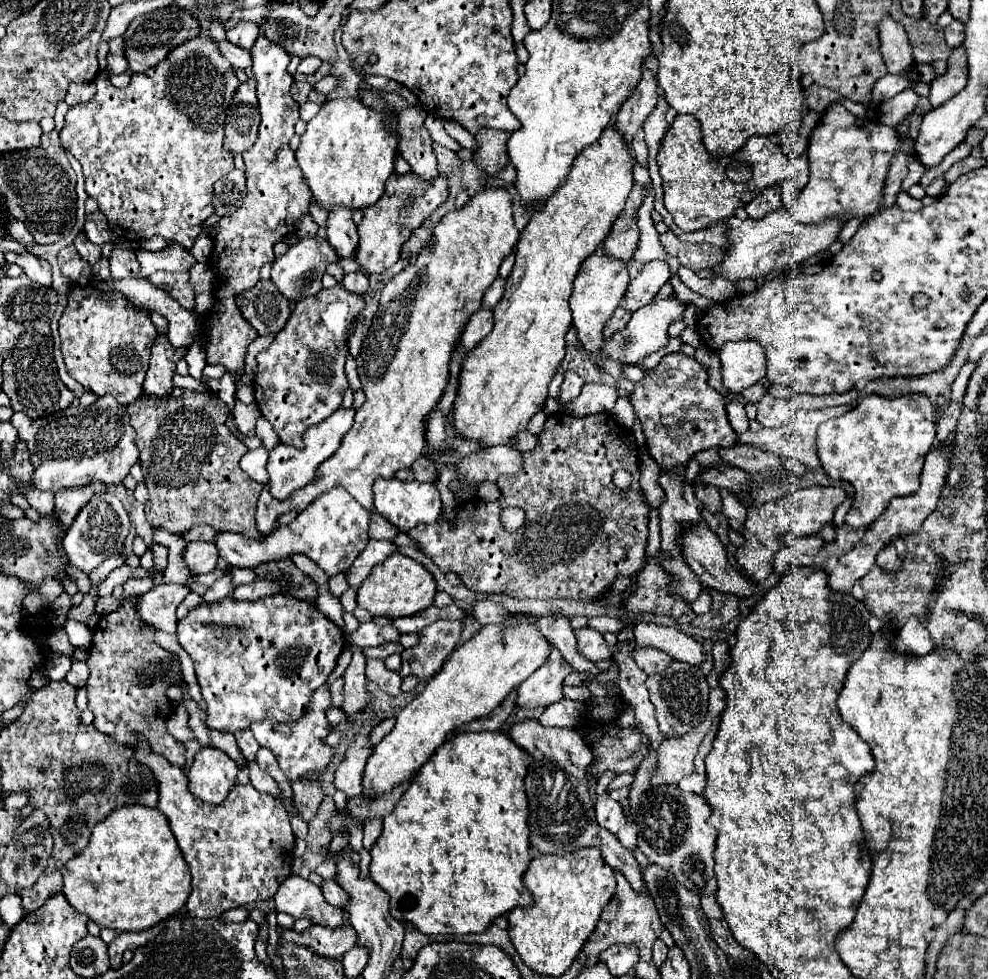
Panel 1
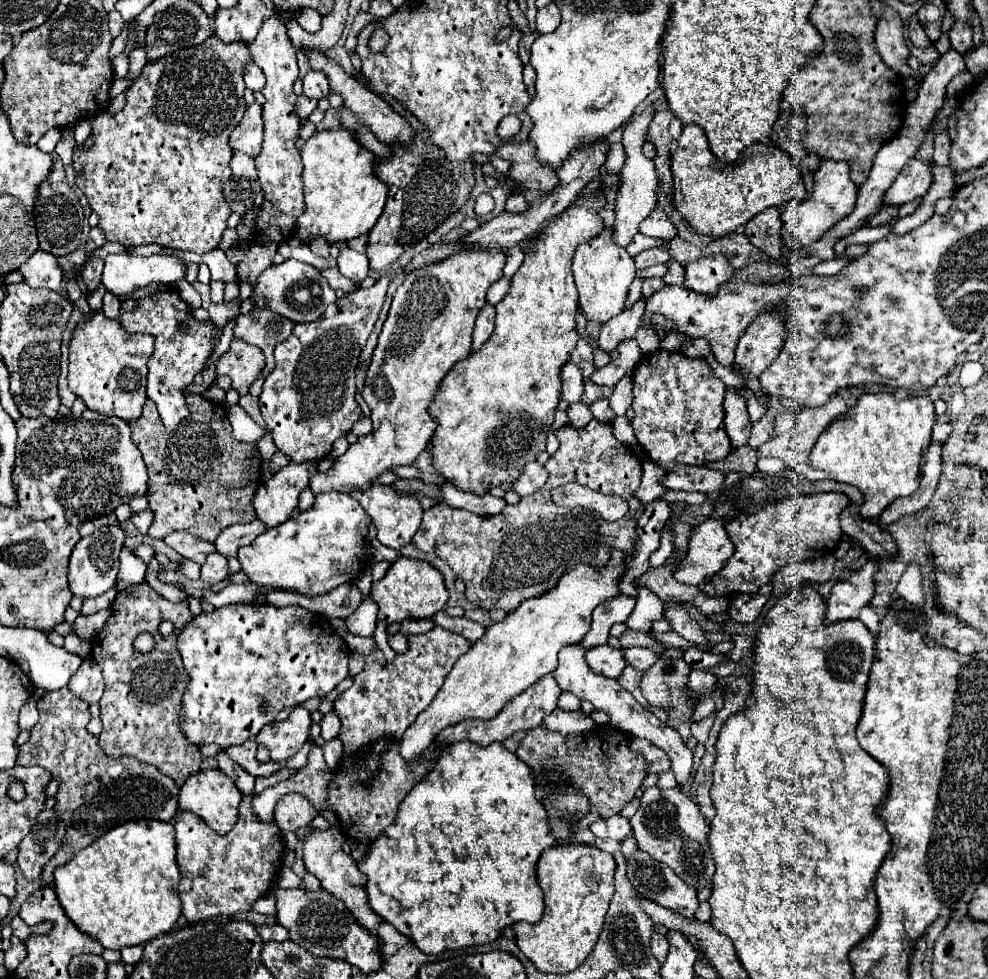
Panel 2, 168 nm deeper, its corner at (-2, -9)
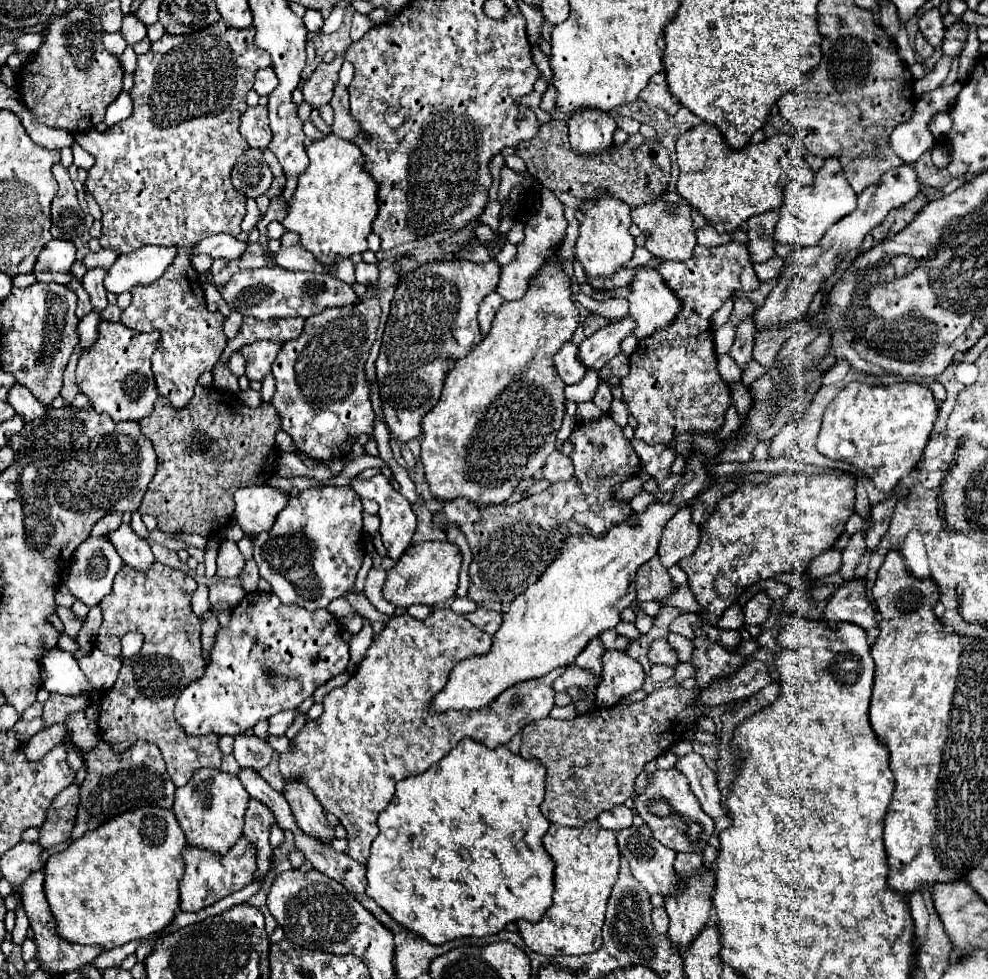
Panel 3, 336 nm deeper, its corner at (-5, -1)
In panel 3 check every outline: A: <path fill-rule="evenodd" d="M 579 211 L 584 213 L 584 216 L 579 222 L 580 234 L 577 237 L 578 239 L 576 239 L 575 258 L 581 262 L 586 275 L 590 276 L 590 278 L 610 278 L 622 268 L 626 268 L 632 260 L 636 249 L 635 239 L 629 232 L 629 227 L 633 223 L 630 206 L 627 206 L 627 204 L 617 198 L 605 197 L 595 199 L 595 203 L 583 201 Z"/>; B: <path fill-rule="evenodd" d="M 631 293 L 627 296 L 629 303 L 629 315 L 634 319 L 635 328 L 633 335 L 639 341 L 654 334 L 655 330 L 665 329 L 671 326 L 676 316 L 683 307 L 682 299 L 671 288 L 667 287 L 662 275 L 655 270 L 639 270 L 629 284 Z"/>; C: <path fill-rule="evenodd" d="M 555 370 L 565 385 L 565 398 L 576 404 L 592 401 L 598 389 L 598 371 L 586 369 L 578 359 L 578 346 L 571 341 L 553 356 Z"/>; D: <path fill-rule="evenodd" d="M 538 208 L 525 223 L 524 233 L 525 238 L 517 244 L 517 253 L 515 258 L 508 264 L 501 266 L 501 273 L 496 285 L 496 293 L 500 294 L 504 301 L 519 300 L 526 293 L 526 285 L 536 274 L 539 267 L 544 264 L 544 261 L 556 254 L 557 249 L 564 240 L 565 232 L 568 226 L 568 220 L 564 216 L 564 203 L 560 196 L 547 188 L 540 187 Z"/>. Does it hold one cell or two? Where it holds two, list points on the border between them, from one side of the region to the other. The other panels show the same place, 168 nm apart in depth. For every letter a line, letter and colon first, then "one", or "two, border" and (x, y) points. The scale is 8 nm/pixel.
A: one
B: one
C: two, border (587, 369), (578, 381), (565, 385)
D: one

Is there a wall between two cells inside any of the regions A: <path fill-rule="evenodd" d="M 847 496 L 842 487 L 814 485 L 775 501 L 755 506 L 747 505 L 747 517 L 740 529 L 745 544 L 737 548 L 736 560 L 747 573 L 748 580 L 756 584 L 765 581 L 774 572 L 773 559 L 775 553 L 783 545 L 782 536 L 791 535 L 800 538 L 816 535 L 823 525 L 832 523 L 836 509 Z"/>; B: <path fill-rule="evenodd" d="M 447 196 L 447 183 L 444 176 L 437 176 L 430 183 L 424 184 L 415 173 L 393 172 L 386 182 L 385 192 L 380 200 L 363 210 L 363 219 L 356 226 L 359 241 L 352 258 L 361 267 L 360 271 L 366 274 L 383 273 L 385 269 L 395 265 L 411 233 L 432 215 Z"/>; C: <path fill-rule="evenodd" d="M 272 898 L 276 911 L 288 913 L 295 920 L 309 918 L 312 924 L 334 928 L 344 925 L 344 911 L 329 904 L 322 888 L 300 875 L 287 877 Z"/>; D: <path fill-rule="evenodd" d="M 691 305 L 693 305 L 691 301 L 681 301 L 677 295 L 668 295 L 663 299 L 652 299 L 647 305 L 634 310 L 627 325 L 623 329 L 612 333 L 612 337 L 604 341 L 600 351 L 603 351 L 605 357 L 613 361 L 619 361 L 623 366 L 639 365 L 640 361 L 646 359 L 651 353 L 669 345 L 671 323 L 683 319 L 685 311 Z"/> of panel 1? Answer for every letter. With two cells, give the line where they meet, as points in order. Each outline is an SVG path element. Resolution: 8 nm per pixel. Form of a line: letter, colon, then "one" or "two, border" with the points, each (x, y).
A: one
B: one
C: one
D: one

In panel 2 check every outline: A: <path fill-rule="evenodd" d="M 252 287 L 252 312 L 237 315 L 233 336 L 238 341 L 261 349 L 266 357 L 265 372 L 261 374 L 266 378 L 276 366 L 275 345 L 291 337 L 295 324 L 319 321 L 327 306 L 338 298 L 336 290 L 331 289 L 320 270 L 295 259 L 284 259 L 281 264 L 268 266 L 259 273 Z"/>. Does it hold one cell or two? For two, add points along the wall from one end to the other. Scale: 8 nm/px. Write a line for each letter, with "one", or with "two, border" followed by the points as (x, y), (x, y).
A: two, border (252, 310), (259, 311), (262, 308), (267, 308), (295, 323)

